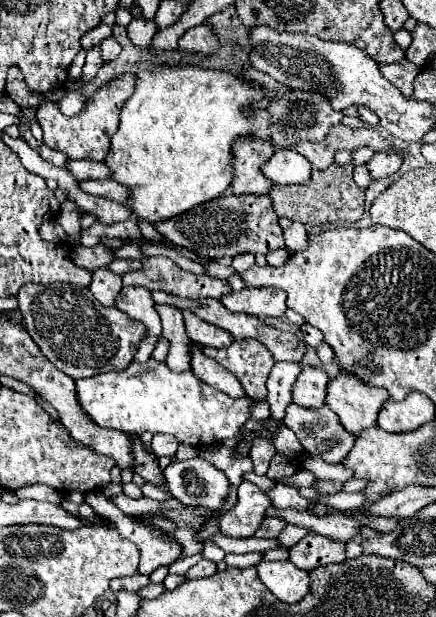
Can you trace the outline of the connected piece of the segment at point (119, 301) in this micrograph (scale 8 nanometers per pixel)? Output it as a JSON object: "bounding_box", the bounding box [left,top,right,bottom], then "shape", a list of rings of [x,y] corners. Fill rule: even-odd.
{"bounding_box":[116,287,162,363],"shape":[[[124,287],[116,297],[116,307],[120,311],[128,313],[132,319],[142,321],[148,327],[148,333],[146,333],[144,341],[140,343],[140,349],[134,357],[138,363],[148,361],[160,339],[160,333],[162,333],[160,317],[156,313],[156,303],[152,301],[150,291],[144,287]]]}

